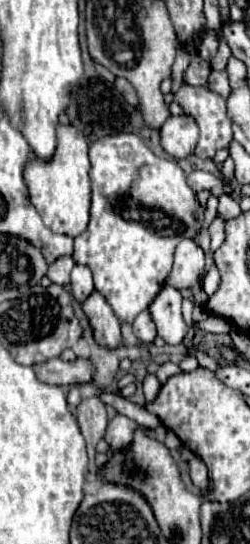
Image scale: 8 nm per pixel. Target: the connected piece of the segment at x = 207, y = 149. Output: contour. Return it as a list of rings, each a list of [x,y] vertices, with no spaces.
[[[183,84],[175,92],[175,102],[199,124],[201,136],[195,148],[195,156],[203,160],[213,158],[219,148],[229,146],[233,140],[233,130],[225,108],[225,98],[209,92],[207,88],[193,88]]]

